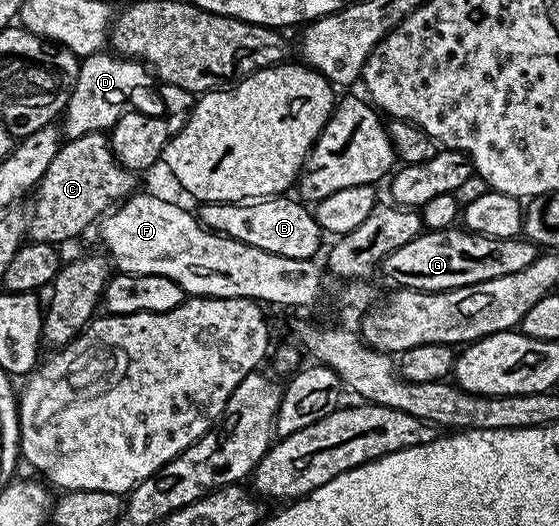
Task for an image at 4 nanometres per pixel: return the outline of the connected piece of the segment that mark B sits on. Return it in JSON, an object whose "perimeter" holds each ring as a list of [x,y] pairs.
{"perimeter":[[[274,196],[252,204],[226,204],[211,202],[200,207],[199,221],[226,238],[236,238],[238,242],[271,252],[275,256],[288,258],[316,259],[321,246],[323,231],[314,218],[314,211],[306,208],[300,201],[292,202],[289,196]]]}

